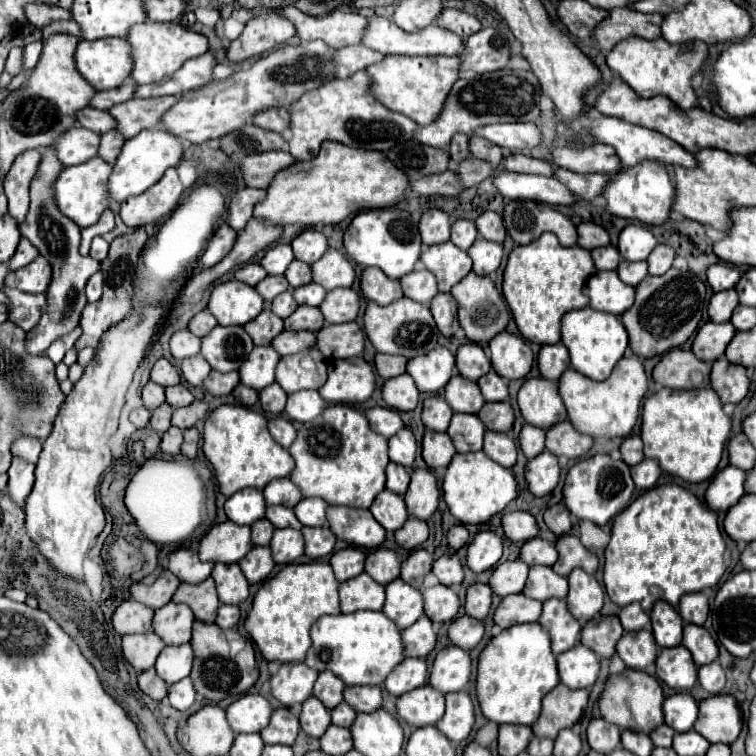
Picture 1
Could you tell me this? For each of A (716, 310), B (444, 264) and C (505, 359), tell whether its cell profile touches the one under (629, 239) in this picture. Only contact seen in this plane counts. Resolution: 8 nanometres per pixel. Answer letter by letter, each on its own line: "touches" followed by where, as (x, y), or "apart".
A: apart
B: apart
C: apart

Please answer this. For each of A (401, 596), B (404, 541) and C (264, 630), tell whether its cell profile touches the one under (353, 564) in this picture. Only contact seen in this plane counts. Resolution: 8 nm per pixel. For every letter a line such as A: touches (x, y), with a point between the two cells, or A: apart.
A: apart
B: apart
C: touches (334, 573)

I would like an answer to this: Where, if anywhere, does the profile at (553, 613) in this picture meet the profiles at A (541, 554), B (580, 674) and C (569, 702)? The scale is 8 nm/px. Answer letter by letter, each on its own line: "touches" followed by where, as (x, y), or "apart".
A: apart
B: touches (568, 649)
C: apart

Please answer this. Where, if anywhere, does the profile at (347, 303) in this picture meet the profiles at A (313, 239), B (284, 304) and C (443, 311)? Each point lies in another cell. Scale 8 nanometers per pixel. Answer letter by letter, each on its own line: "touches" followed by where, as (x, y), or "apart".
A: apart
B: apart
C: apart

